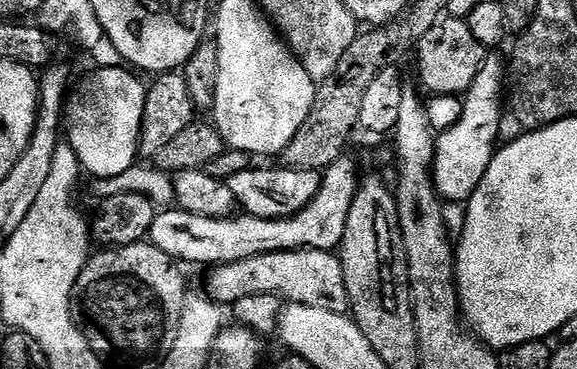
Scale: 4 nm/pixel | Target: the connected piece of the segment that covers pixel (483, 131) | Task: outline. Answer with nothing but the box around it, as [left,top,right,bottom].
[433,56,505,202]

